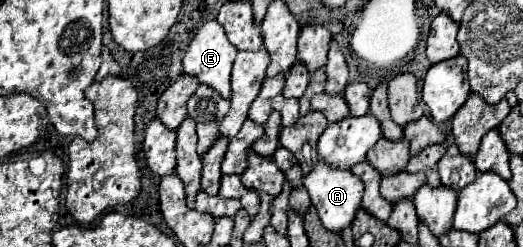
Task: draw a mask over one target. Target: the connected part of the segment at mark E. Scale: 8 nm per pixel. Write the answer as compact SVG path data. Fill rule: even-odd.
M208 20L198 28L198 32L190 40L188 48L184 50L182 66L184 66L186 74L192 74L202 84L212 86L216 92L220 92L222 98L230 98L230 70L232 70L232 62L236 58L236 52L238 50L228 42L224 28L216 20Z

